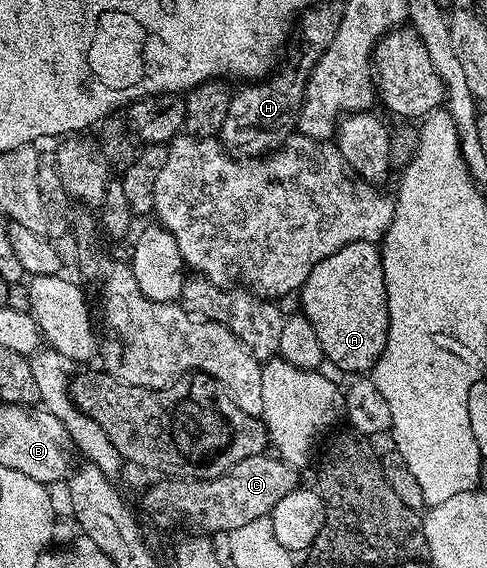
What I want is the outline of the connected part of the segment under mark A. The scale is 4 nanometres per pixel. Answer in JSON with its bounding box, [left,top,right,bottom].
[300,241,388,375]

